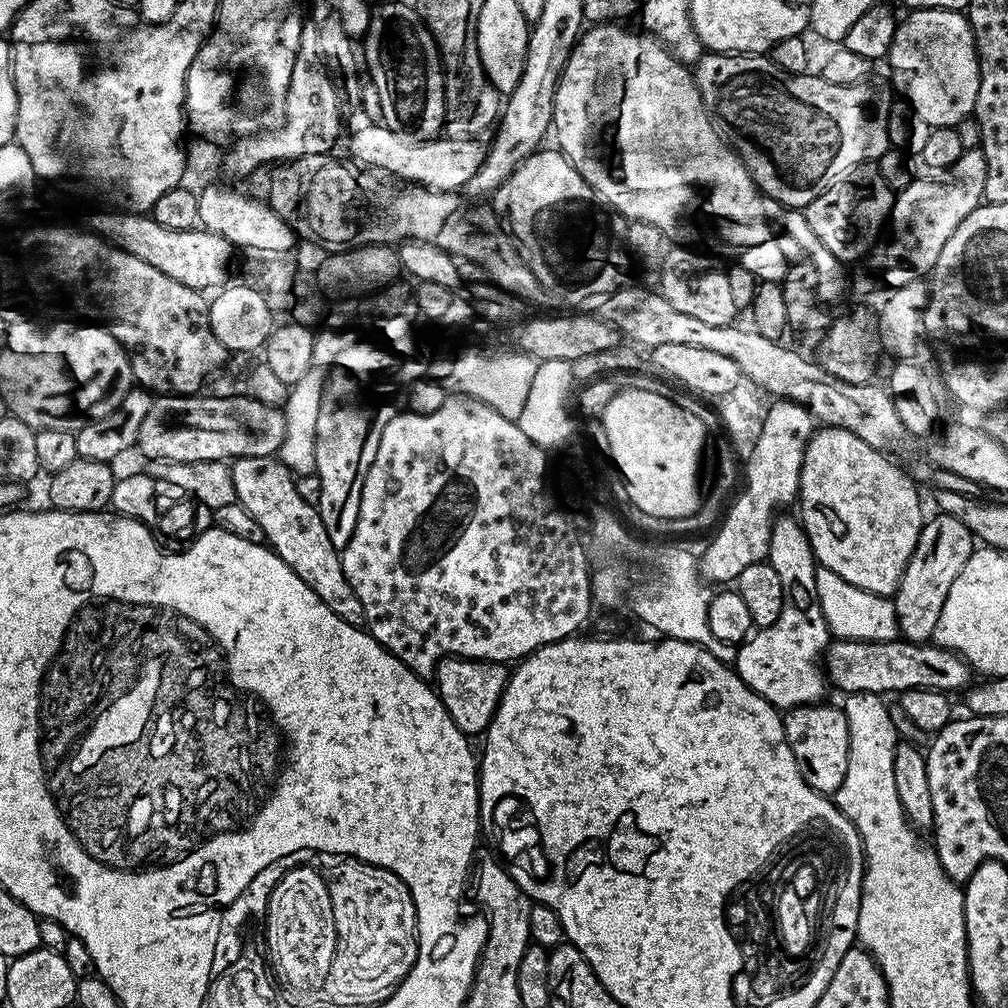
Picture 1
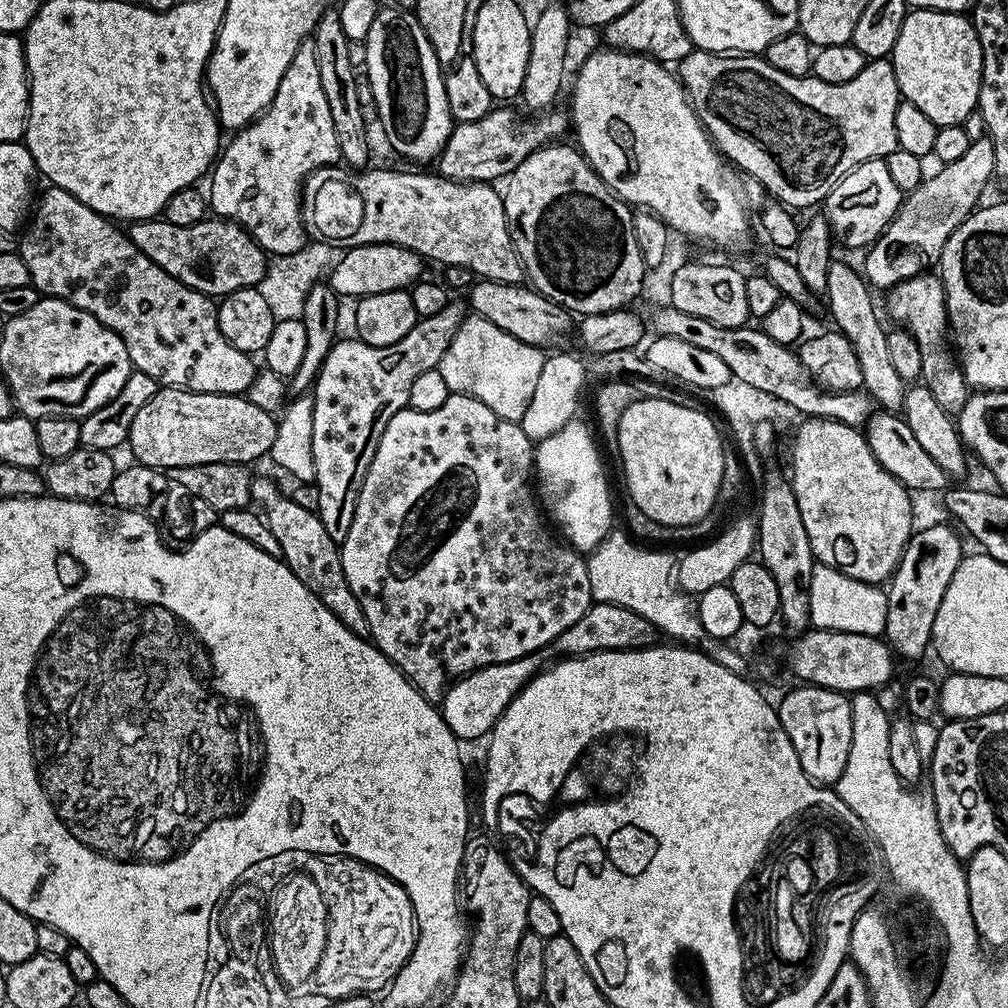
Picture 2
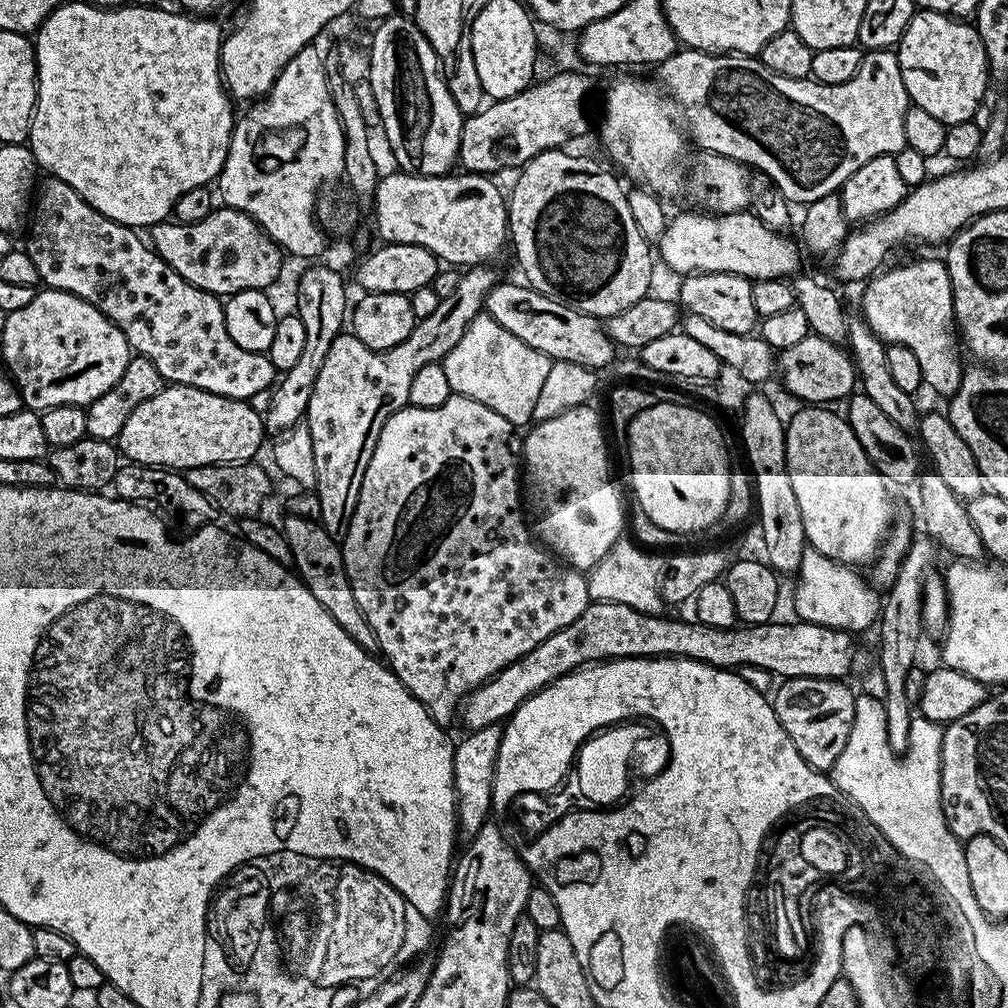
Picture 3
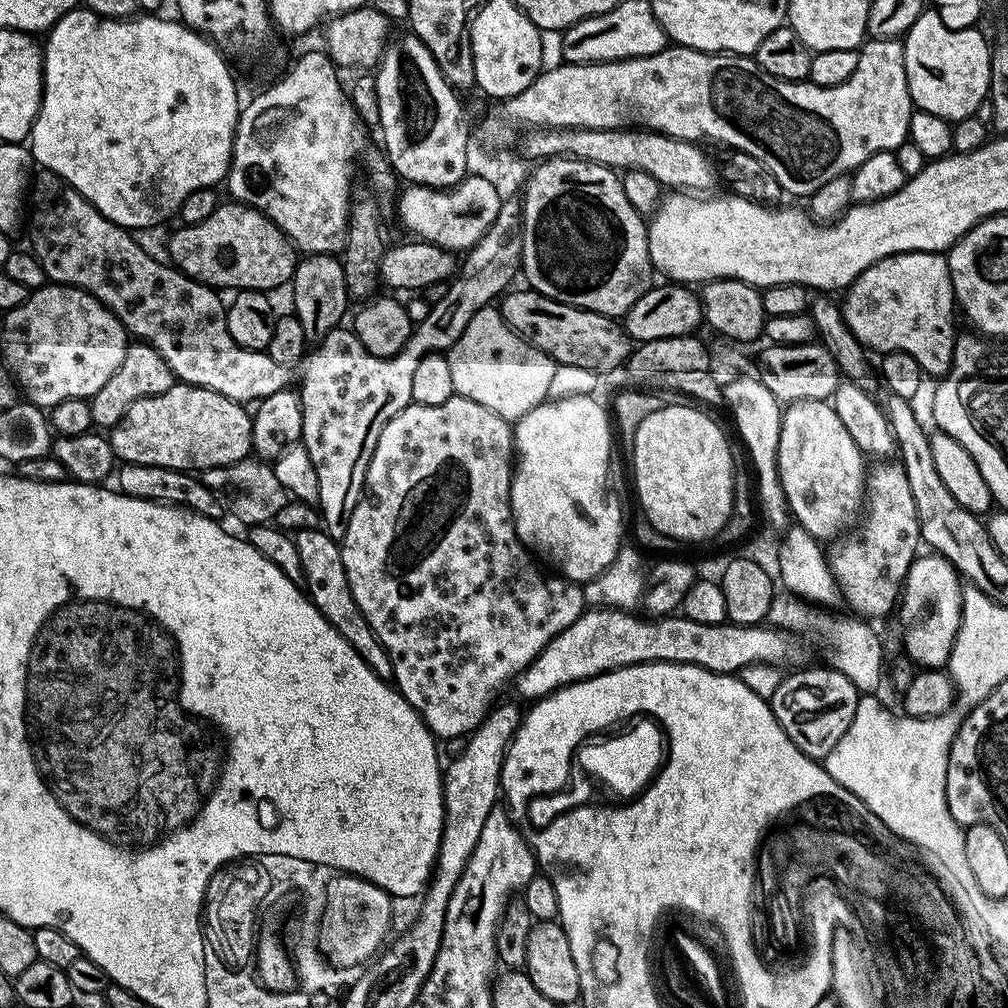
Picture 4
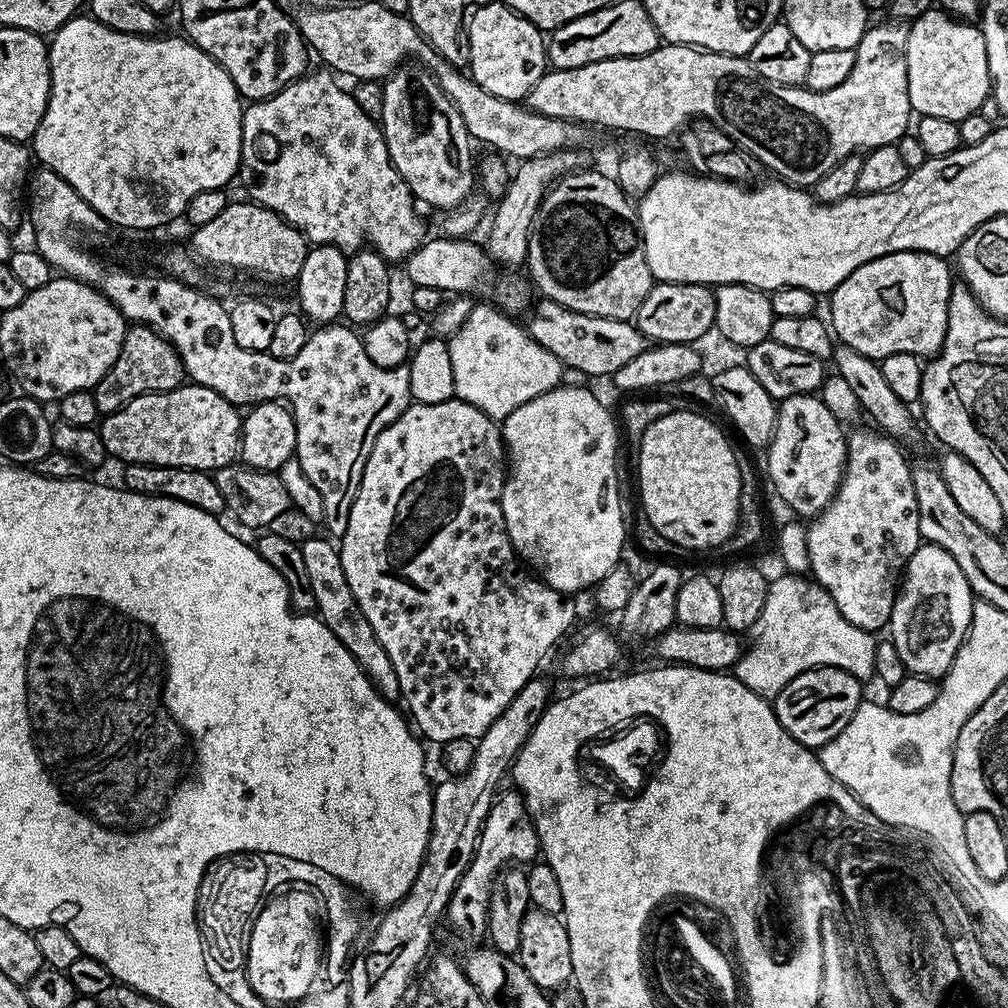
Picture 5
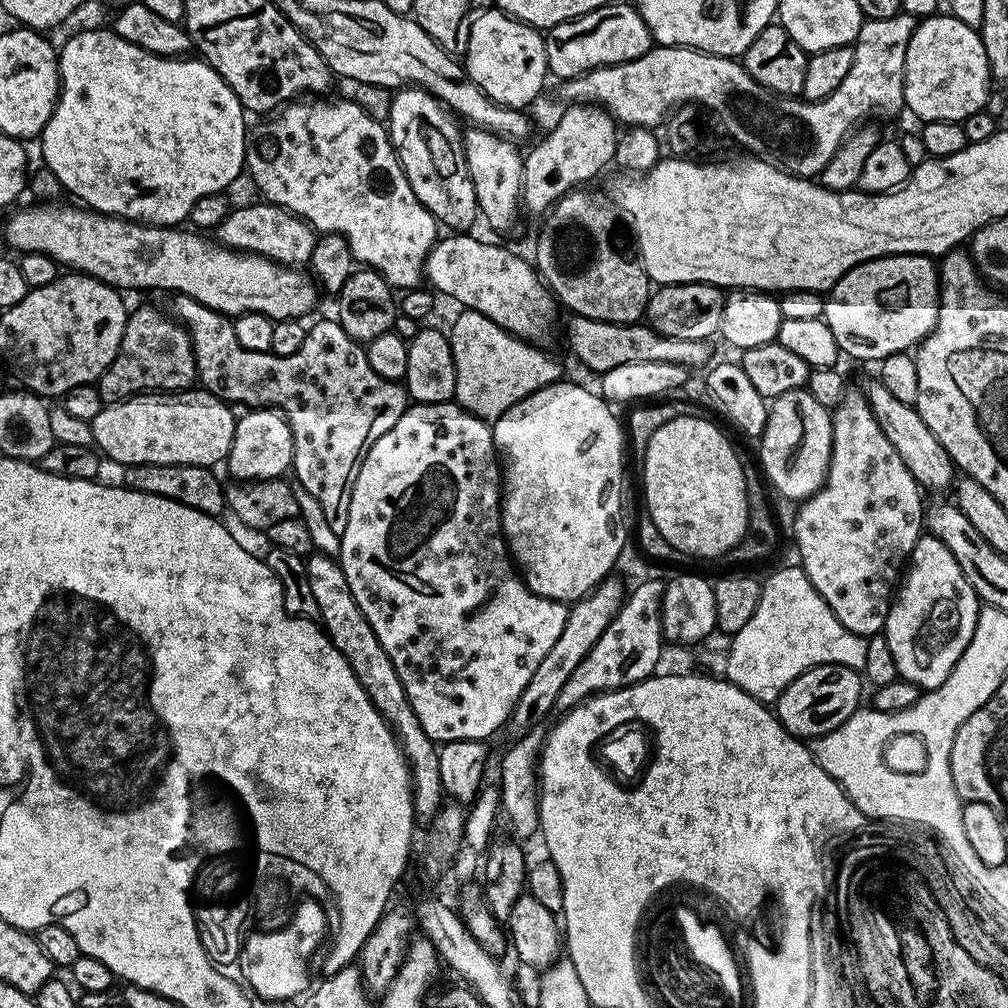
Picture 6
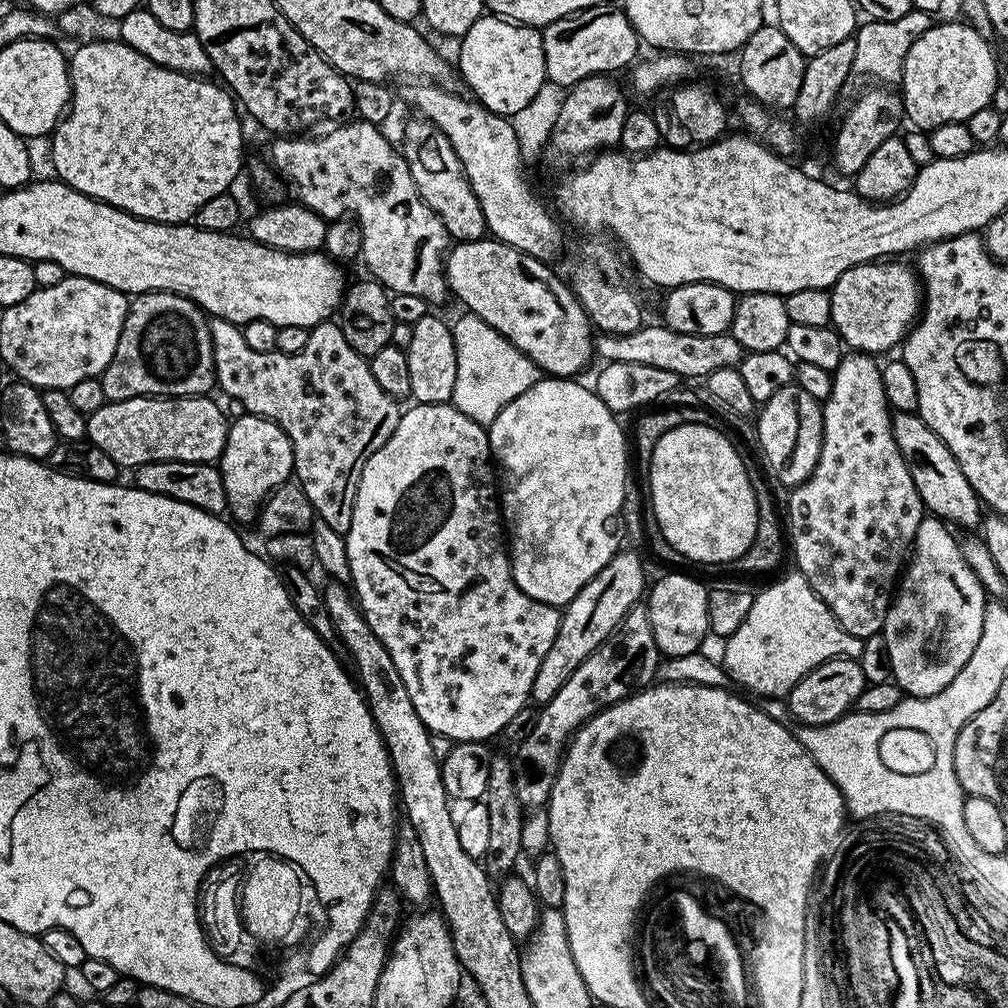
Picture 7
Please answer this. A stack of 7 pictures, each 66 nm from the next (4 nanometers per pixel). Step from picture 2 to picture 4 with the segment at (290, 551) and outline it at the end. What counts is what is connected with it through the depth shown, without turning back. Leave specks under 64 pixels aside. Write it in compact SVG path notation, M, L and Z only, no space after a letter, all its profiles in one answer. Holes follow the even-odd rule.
M320 528L302 530L295 533L294 539L298 546L298 554L302 558L304 584L306 589L308 588L306 596L311 607L324 617L324 623L332 627L333 632L337 632L340 639L345 640L348 646L356 651L357 656L364 659L364 664L370 666L374 674L378 674L382 680L391 681L392 663L388 652L374 634L370 622L366 622L358 602L354 602L354 594L346 578L346 566L342 562L339 543Z

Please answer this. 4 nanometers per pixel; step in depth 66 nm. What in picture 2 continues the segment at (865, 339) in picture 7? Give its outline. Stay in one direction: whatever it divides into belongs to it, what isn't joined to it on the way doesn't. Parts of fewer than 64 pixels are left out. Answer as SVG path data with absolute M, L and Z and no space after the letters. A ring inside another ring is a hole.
M921 274L904 280L887 293L888 312L918 342L922 350L923 387L938 398L938 406L950 414L959 414L970 395L957 353L950 347L948 310L944 307L944 287L939 275Z

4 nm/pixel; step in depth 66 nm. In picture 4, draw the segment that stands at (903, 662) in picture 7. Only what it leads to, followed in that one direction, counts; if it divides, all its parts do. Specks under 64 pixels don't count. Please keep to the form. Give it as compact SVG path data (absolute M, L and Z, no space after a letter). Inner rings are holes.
M930 552L912 561L902 588L898 613L904 624L905 655L921 667L943 667L950 656L961 622L963 585L956 569L944 556Z

